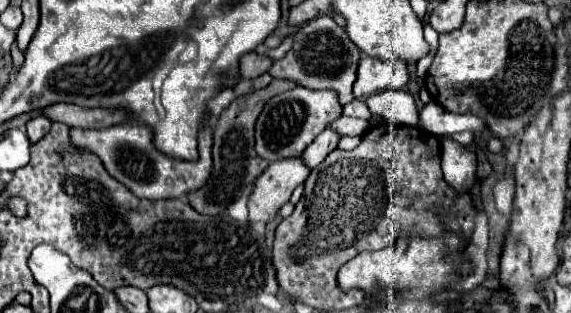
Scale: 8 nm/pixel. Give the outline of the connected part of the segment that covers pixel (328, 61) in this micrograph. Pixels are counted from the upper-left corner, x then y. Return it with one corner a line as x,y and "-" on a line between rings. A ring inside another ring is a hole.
318,16
310,20
304,28
300,28
292,50
284,58
276,60
268,72
274,78
294,80
296,84
306,86
306,88
336,90
340,104
348,104
350,100
354,100
352,84
356,80
358,60
360,60
360,50
346,36
346,30
340,28
330,16

